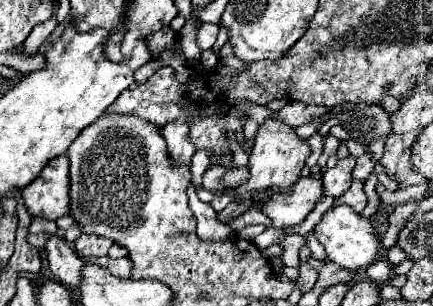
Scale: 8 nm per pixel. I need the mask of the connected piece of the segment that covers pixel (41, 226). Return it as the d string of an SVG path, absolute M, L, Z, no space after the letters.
M32 218L29 226L29 233L38 234L40 232L48 232L49 234L56 234L57 225L55 221L46 220L45 218Z

